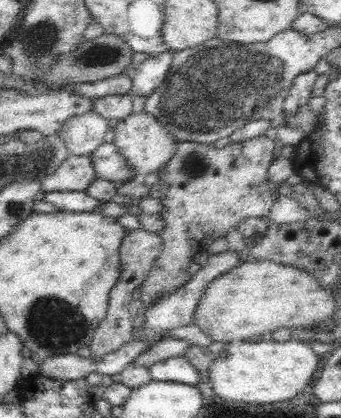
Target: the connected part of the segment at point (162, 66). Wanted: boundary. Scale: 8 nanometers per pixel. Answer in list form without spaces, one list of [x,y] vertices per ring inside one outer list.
[[[166,50],[150,54],[149,58],[141,62],[130,75],[128,94],[131,97],[150,95],[162,84],[171,61],[172,53]]]

